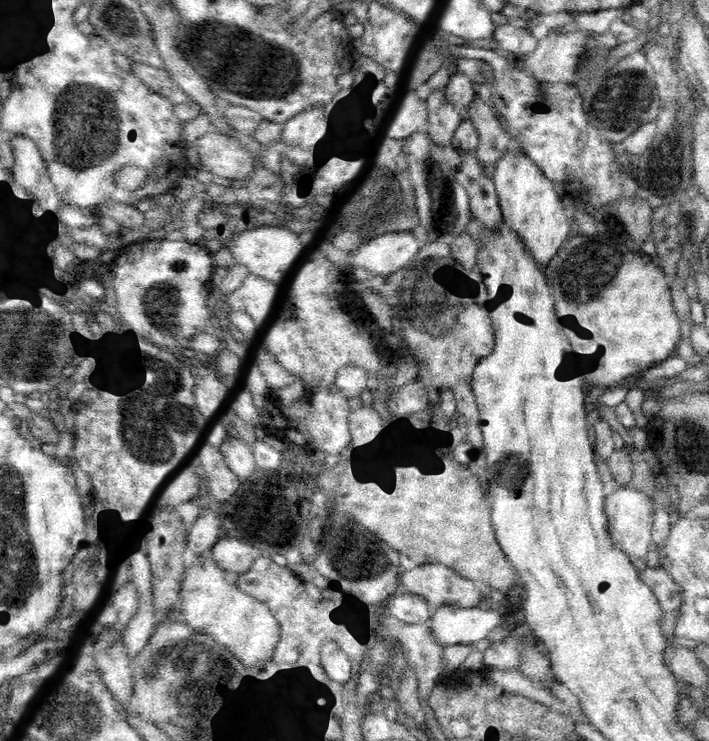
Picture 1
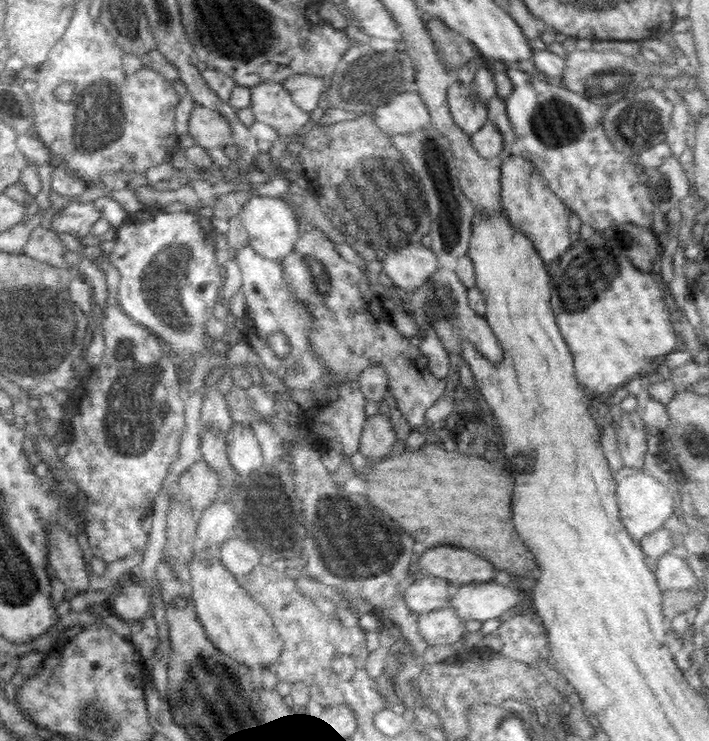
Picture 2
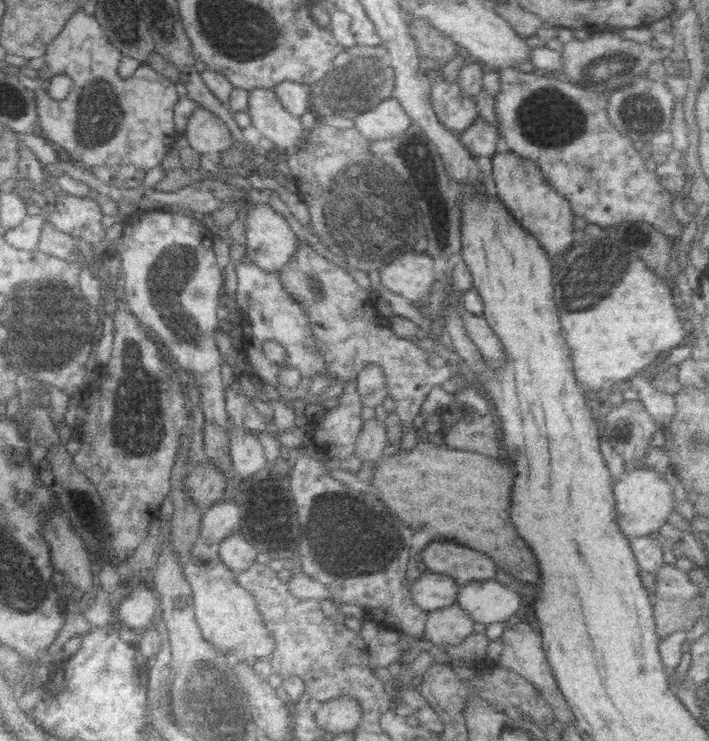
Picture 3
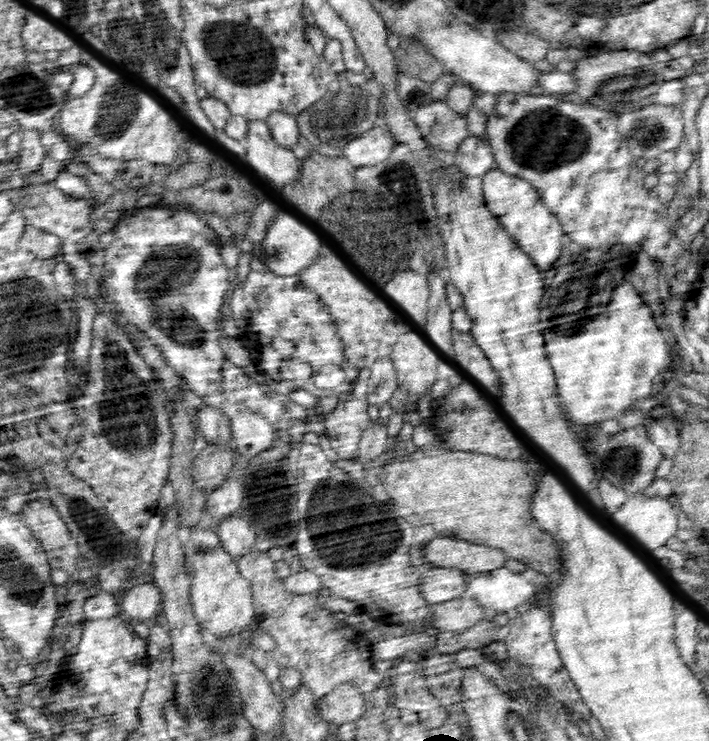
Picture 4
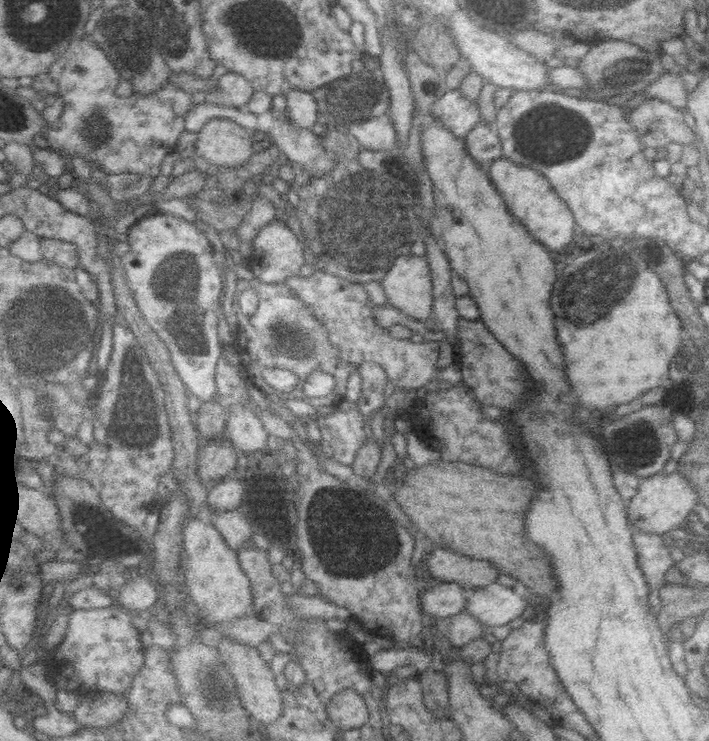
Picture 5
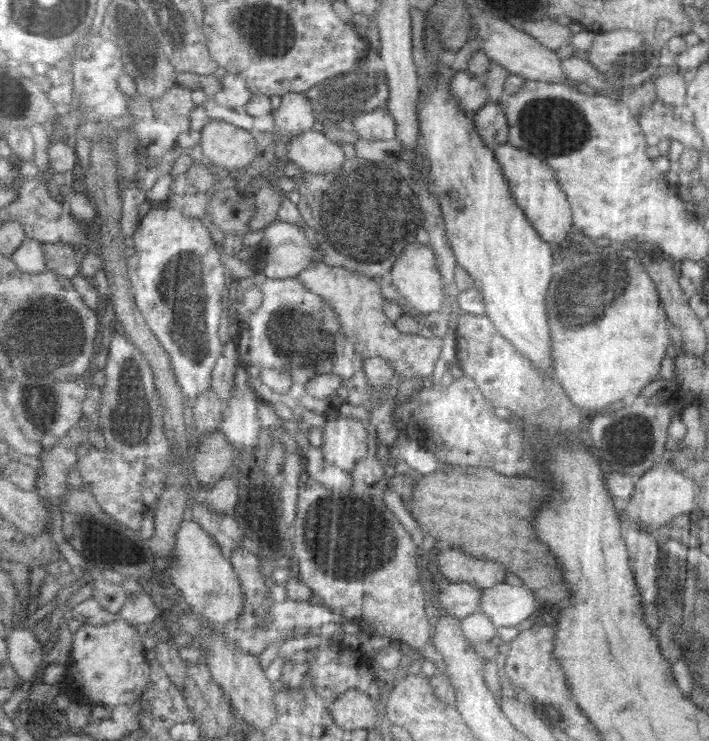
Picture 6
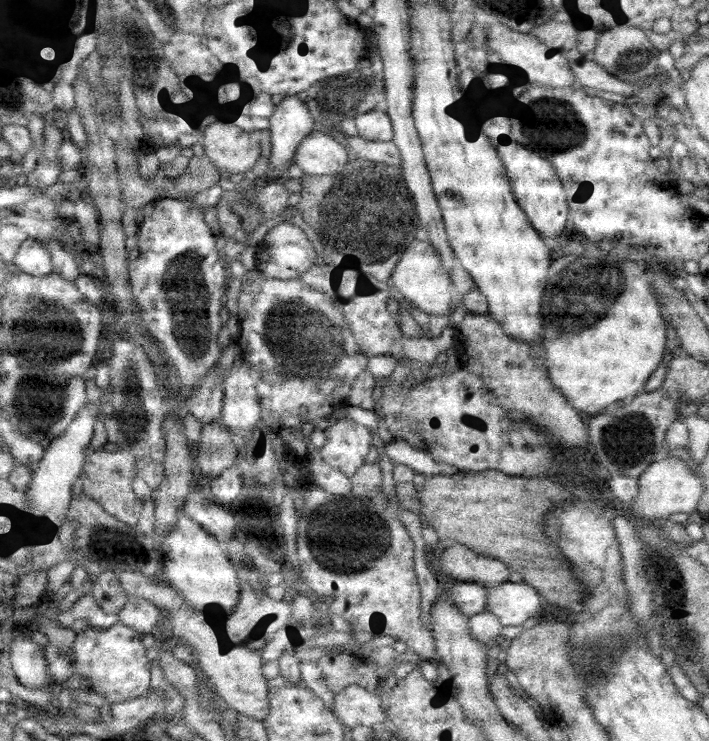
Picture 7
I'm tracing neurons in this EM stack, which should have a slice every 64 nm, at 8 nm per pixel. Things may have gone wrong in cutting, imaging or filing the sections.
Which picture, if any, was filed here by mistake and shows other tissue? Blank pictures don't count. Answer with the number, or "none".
none

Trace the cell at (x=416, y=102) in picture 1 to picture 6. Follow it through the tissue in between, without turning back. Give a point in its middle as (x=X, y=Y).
(x=376, y=125)

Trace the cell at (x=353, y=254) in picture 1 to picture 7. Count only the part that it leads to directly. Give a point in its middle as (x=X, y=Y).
(x=419, y=278)

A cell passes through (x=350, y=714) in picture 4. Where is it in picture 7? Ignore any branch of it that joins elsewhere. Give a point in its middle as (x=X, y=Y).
(x=355, y=708)

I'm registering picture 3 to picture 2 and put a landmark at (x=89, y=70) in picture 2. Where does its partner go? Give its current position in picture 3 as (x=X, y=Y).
(x=85, y=67)

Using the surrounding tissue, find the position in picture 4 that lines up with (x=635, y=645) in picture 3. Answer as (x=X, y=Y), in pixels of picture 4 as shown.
(x=649, y=618)

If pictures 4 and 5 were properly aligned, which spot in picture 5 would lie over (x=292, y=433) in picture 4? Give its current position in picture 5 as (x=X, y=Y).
(x=286, y=439)

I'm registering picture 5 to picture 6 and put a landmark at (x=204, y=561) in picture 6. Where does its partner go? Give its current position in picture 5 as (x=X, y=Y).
(x=209, y=551)

